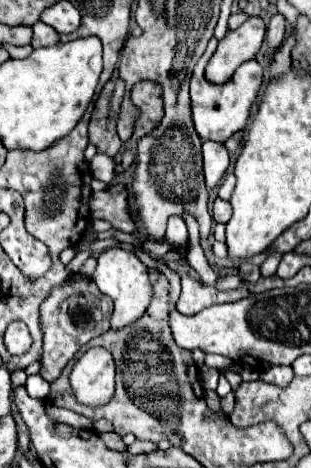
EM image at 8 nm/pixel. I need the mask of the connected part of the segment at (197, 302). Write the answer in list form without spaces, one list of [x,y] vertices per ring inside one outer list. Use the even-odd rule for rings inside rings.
[[[182,276],[182,294],[180,294],[176,308],[182,314],[196,314],[202,308],[210,308],[214,304],[224,304],[224,302],[236,302],[236,300],[248,298],[248,296],[250,296],[248,288],[220,292],[214,286],[206,286],[190,276]]]

